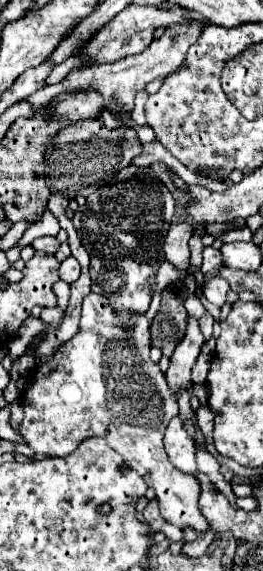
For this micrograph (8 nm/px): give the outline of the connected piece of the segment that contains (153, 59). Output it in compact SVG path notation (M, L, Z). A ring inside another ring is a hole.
M175 25L175 27L167 27L165 35L155 39L143 53L139 55L129 55L125 59L119 59L115 63L95 64L92 66L84 66L79 69L73 69L59 85L51 85L51 87L43 87L41 89L41 97L43 101L39 101L39 91L35 91L33 95L25 97L25 101L31 103L31 107L35 107L35 111L47 109L47 105L61 93L75 93L75 91L87 91L87 89L95 89L103 95L103 111L109 109L107 103L111 103L111 99L115 99L115 103L123 103L123 107L127 107L127 111L133 109L133 99L137 95L137 91L145 89L147 83L151 83L157 77L167 77L171 73L175 73L185 59L187 49L199 39L203 25Z

